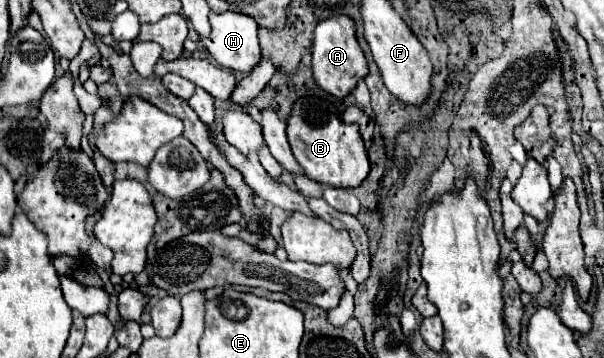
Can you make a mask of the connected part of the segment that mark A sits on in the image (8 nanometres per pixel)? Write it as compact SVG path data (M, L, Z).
M332 16L316 26L312 44L312 72L316 84L336 98L348 96L356 88L358 80L362 80L368 74L368 64L356 40L356 24L352 18Z

